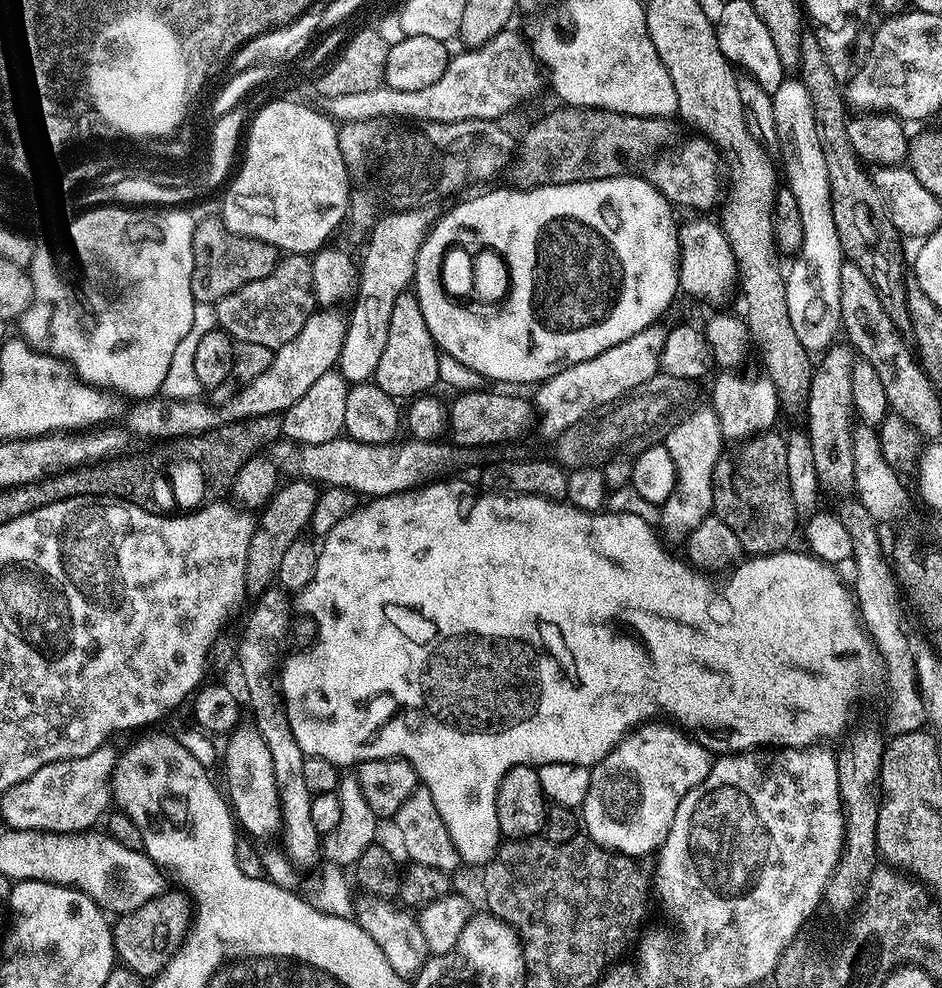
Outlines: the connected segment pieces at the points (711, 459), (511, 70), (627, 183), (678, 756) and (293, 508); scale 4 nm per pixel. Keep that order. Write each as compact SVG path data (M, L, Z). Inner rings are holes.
M711 407L696 408L689 416L684 416L669 427L667 436L662 443L670 450L670 458L674 458L676 467L676 485L670 498L662 506L662 520L666 525L673 524L676 528L691 530L702 523L712 511L712 475L722 451L722 437L718 418Z
M505 30L480 48L460 50L449 59L446 70L438 82L423 90L432 90L432 98L414 98L412 122L456 123L467 119L499 121L526 99L540 84L533 57L520 45L519 36Z
M633 174L631 176L619 176L618 178L606 178L605 180L591 180L590 182L574 182L573 184L542 184L539 186L519 186L520 188L496 188L493 192L484 192L481 196L472 196L469 200L464 200L461 204L456 204L440 221L433 223L428 229L428 237L422 242L420 249L416 254L416 274L414 282L434 282L436 280L436 266L442 266L444 262L440 260L446 260L448 258L448 252L464 252L468 256L468 260L474 260L478 262L480 256L484 254L492 254L496 256L502 264L512 264L512 284L510 284L510 290L496 298L496 300L484 300L480 302L478 306L474 304L468 304L468 306L456 306L456 310L452 310L450 314L446 314L444 318L440 318L438 314L438 306L434 308L420 308L422 312L422 318L426 320L426 326L430 330L430 334L434 338L437 348L440 349L443 355L450 355L458 362L462 362L462 365L469 367L475 375L488 380L501 380L504 384L532 384L531 386L539 385L541 382L550 379L555 372L559 372L562 368L567 368L569 364L577 364L578 362L586 362L590 358L594 358L598 354L602 354L602 350L609 350L612 346L617 346L620 342L626 342L627 339L631 339L634 335L638 334L642 330L653 327L653 324L659 318L660 314L671 304L672 299L678 296L678 289L680 283L678 282L676 266L678 263L679 255L679 237L678 237L678 220L672 217L672 211L674 211L673 205L660 193L659 187L655 183L652 184L648 180L643 180L643 175Z
M649 722L631 731L624 740L590 769L590 786L584 793L582 828L588 839L621 856L639 858L655 853L663 844L682 798L708 776L712 760L707 748L666 722Z
M289 479L279 485L273 493L272 499L259 513L260 520L258 516L252 530L250 550L246 554L245 589L250 586L258 586L258 584L267 588L277 579L279 563L282 562L290 544L305 535L304 532L309 527L319 496L317 485L310 480Z

